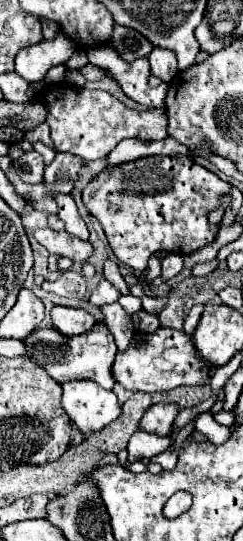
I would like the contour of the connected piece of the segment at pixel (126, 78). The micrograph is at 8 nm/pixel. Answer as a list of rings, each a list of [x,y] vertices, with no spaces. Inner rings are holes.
[[[108,46],[108,48],[90,50],[88,60],[100,68],[110,70],[118,86],[124,90],[124,94],[136,100],[138,104],[144,104],[148,108],[164,108],[168,86],[158,86],[158,88],[148,86],[148,78],[150,78],[148,58],[126,62],[118,56],[118,52],[112,52],[112,48]]]

